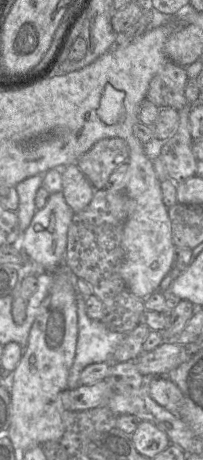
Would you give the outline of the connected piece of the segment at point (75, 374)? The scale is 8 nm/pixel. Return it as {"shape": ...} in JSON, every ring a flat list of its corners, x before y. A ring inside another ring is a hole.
{"shape":[[76,295,78,339,75,358,68,376,68,388,80,386,82,370,93,363,112,362,112,356,125,334,109,330,102,321,90,319,86,314,87,297]]}

